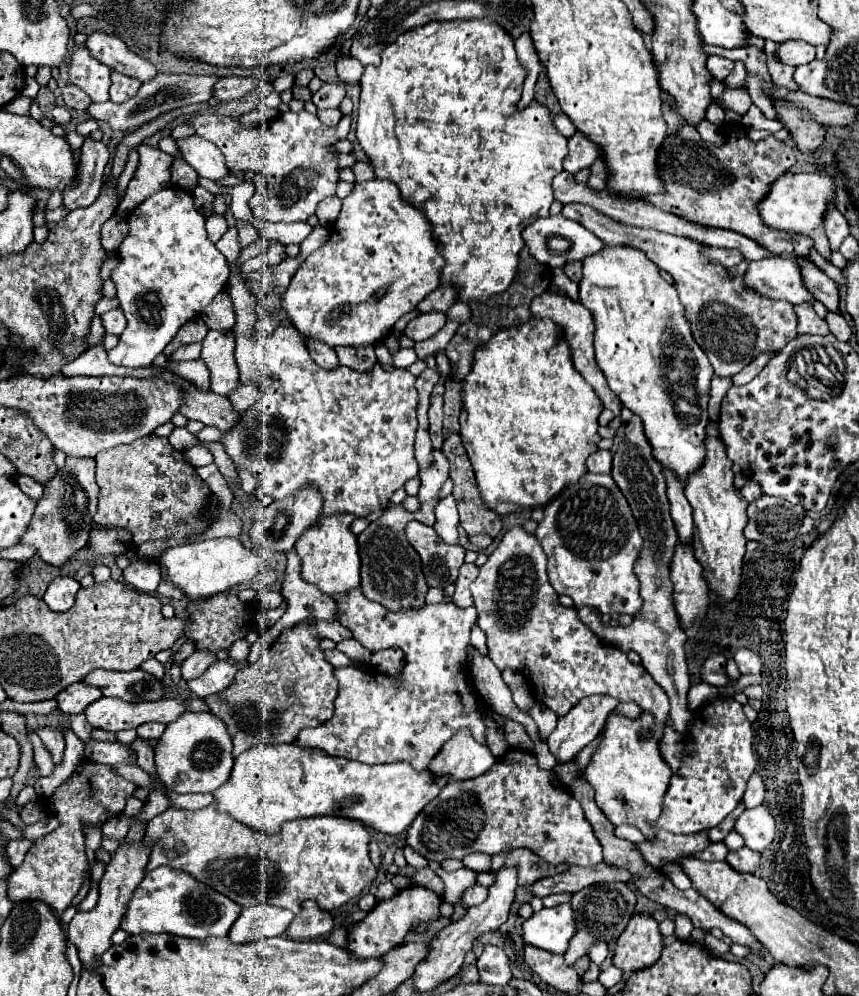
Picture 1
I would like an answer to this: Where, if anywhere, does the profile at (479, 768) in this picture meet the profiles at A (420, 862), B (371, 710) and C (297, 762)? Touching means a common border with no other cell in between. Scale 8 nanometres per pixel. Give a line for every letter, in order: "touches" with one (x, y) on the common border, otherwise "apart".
A: apart
B: touches (454, 735)
C: touches (437, 776)

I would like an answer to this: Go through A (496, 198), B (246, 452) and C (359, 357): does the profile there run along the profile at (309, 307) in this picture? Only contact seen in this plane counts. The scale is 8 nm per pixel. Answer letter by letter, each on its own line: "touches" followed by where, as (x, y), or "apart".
A: touches (424, 216)
B: touches (289, 316)
C: touches (354, 345)

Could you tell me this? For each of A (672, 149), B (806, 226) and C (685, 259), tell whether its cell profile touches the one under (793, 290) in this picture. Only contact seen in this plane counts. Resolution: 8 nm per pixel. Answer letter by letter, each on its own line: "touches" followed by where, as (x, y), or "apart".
A: touches (782, 255)
B: apart
C: touches (760, 293)

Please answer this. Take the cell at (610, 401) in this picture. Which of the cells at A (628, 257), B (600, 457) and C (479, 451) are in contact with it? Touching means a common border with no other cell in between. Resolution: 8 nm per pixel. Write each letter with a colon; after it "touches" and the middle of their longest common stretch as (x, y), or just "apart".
A: touches (595, 356)
B: apart
C: touches (571, 358)

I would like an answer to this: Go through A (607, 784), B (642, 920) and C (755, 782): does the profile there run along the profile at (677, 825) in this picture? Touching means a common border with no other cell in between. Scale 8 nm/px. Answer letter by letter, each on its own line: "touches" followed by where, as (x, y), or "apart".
A: touches (661, 806)
B: apart
C: touches (746, 784)

